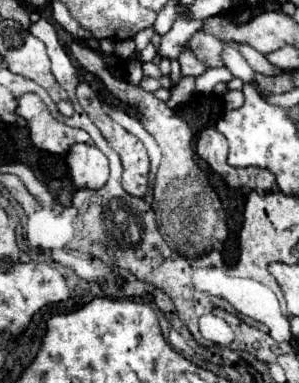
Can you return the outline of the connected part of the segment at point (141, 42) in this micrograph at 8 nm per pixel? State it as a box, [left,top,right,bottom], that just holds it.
[133,27,154,53]

